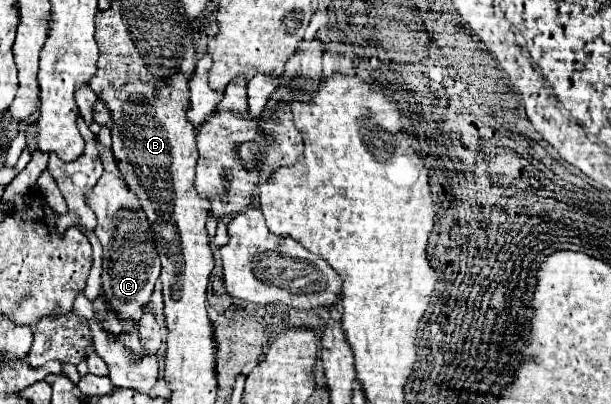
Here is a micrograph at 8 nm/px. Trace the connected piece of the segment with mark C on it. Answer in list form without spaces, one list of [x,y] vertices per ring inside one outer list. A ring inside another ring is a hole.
[[[104,173],[96,187],[88,191],[88,207],[96,213],[98,227],[94,235],[102,243],[102,287],[106,301],[124,319],[138,319],[142,315],[142,305],[150,301],[154,283],[160,277],[160,259],[152,239],[150,223],[122,177]]]

